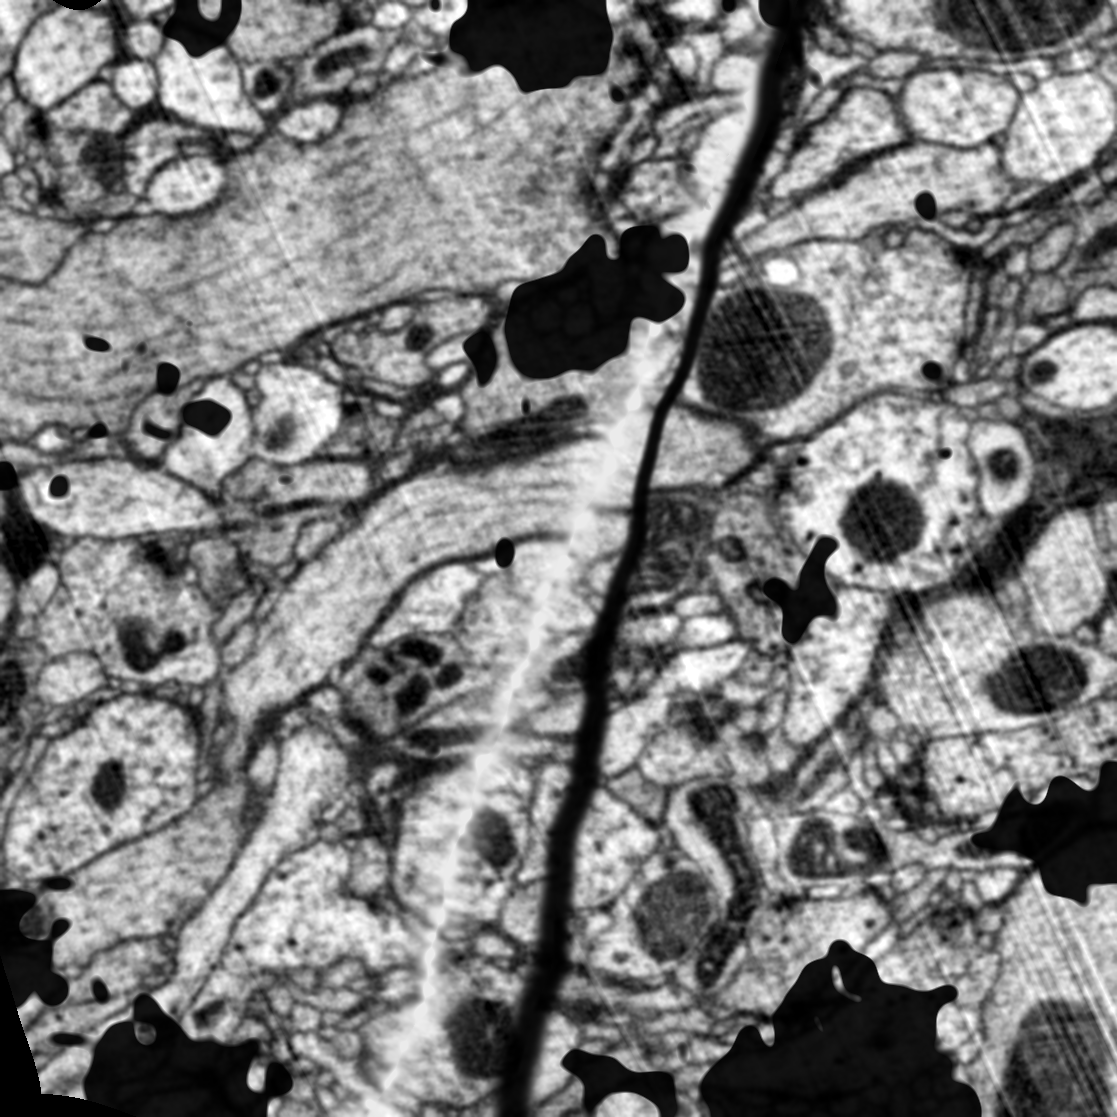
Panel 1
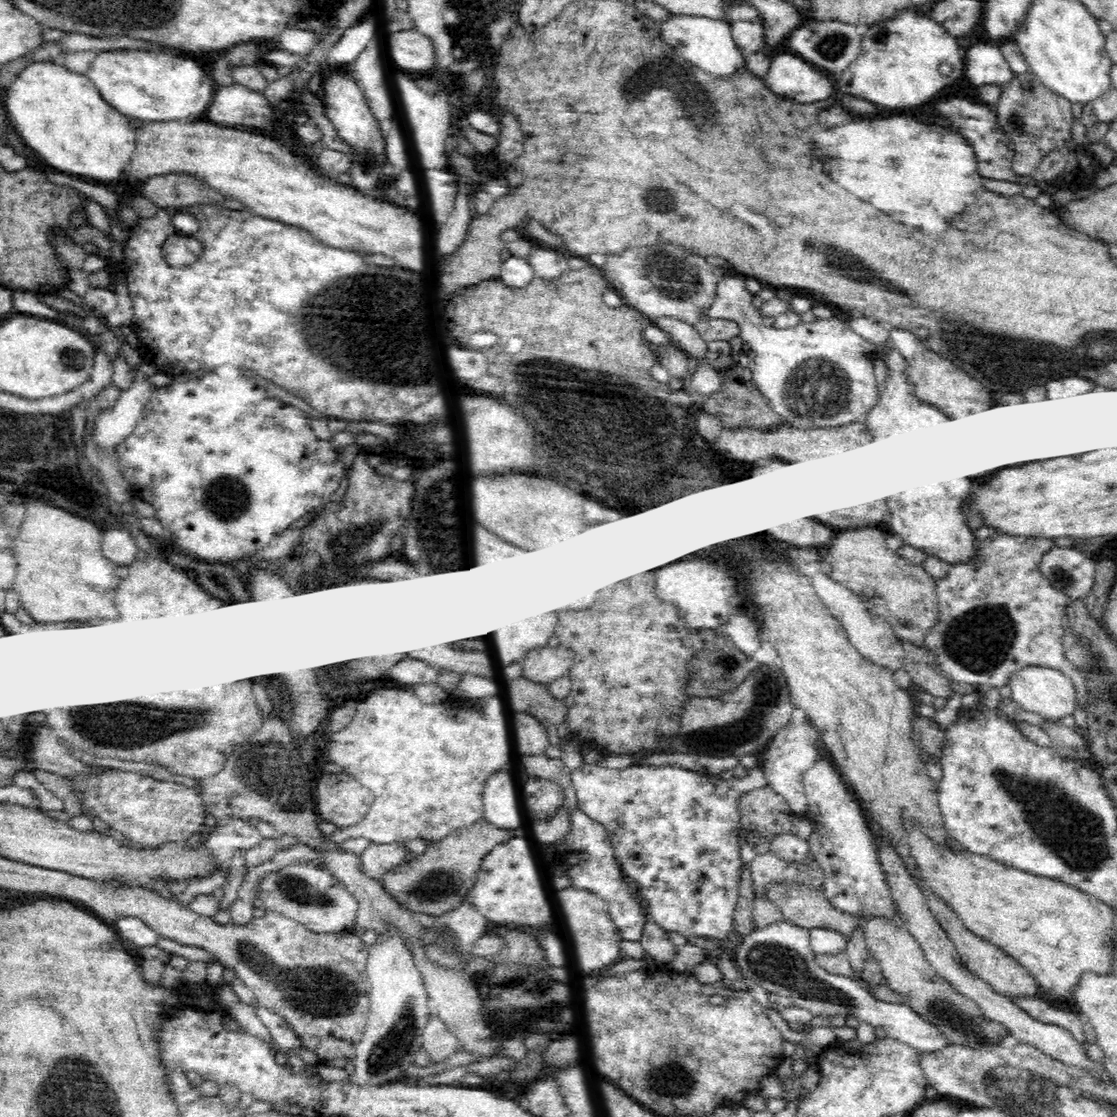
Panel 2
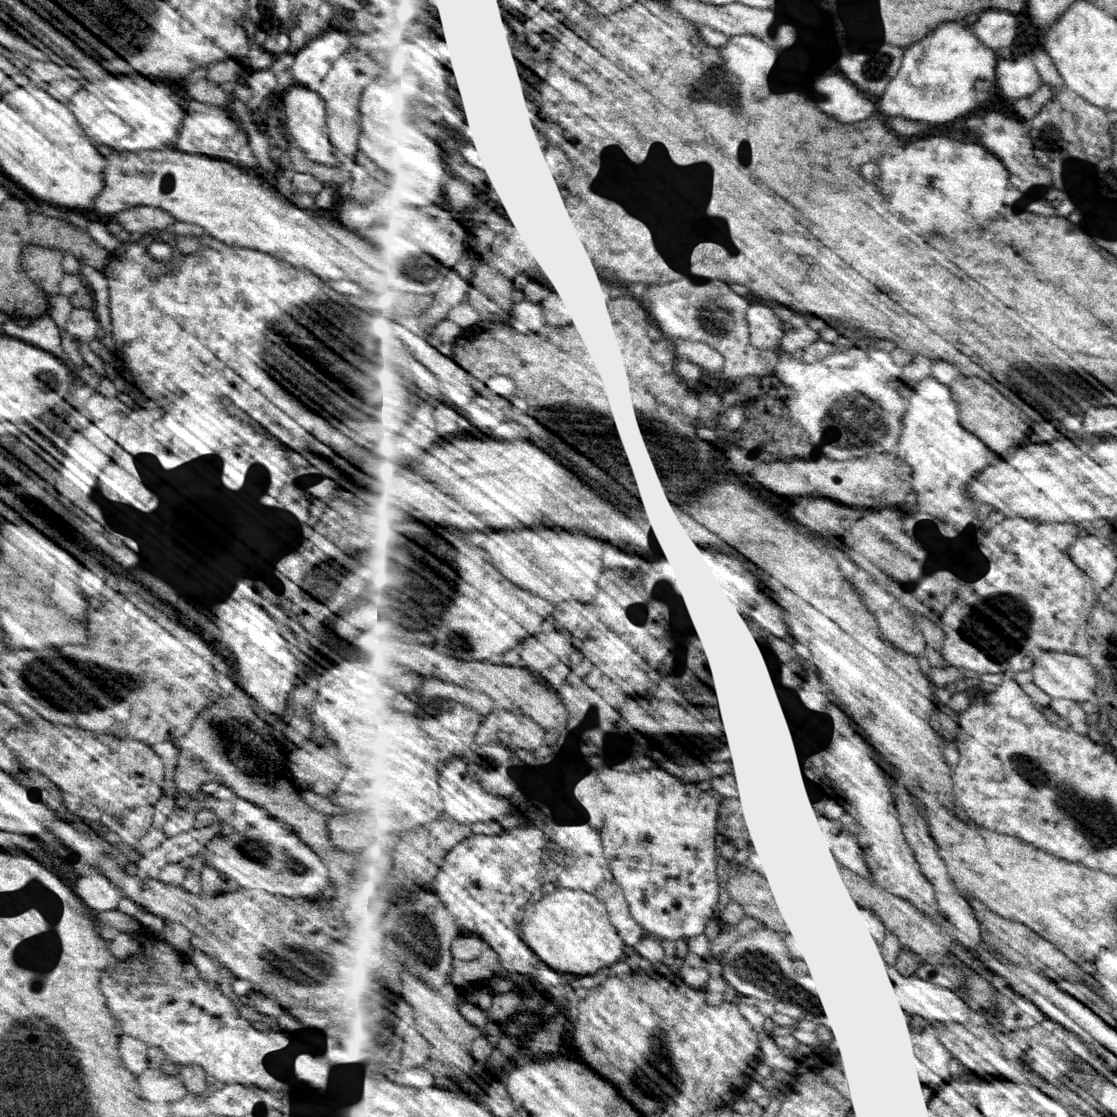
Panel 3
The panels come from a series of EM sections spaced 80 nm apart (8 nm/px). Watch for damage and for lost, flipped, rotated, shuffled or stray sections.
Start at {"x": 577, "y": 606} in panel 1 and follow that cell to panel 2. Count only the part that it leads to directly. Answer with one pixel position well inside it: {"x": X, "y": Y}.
{"x": 544, "y": 665}

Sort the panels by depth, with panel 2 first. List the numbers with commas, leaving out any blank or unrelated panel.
2, 3, 1

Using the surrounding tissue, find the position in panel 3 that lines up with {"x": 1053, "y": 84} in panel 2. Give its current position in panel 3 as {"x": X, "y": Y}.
{"x": 1088, "y": 98}

